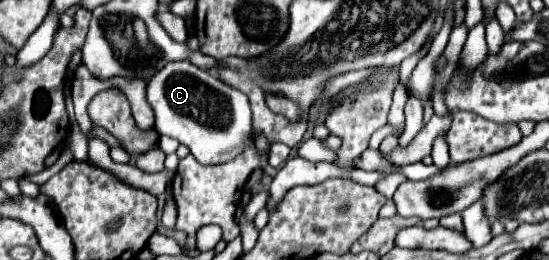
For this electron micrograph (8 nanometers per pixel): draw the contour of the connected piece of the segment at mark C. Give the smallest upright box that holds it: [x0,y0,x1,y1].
[148,60,250,164]

